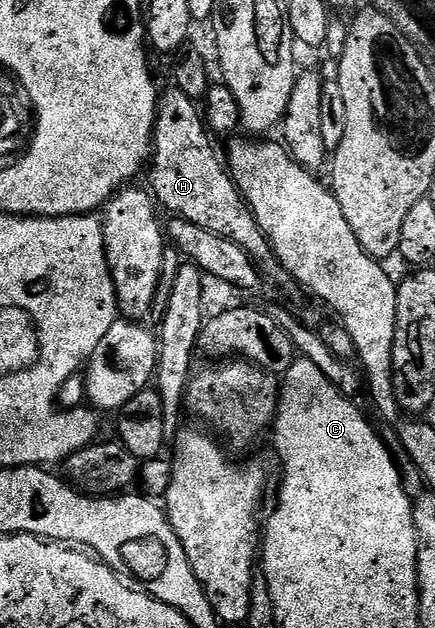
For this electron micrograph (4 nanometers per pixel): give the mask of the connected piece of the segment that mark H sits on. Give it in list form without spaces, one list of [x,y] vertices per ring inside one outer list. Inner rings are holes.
[[[172,86],[169,87],[169,92],[159,97],[158,103],[156,105],[156,121],[154,122],[154,135],[152,137],[152,155],[150,157],[150,163],[146,168],[146,176],[148,172],[148,184],[147,187],[150,189],[151,195],[154,197],[155,203],[159,205],[161,209],[165,208],[166,211],[172,212],[168,214],[175,214],[181,220],[189,220],[194,222],[194,226],[202,226],[202,230],[206,230],[210,234],[218,234],[222,238],[226,238],[230,242],[234,242],[242,250],[246,250],[246,254],[250,257],[255,264],[258,265],[259,271],[263,273],[265,277],[268,276],[272,279],[272,284],[276,288],[284,288],[287,284],[291,285],[293,283],[292,276],[289,274],[284,267],[280,265],[280,261],[277,260],[275,252],[272,249],[271,242],[264,236],[262,230],[258,226],[258,222],[255,220],[255,214],[252,213],[251,209],[248,207],[247,201],[244,200],[243,194],[236,188],[235,182],[232,180],[232,177],[229,176],[229,170],[222,163],[222,156],[216,153],[216,148],[212,145],[212,140],[214,141],[213,133],[210,131],[203,115],[202,108],[197,101],[192,100],[190,97],[187,97],[186,94],[182,92],[178,87]]]

